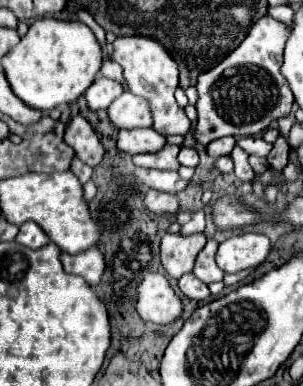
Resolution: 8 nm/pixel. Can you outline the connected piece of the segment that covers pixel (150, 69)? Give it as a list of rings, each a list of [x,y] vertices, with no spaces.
[[[121,36],[113,42],[113,54],[111,60],[121,64],[123,76],[129,84],[129,90],[137,96],[145,96],[151,104],[153,112],[153,128],[167,136],[167,134],[187,134],[191,128],[189,118],[185,116],[183,108],[177,106],[173,92],[179,86],[179,70],[177,62],[171,58],[171,54],[165,50],[163,44],[157,44],[153,38],[143,38],[143,36]]]

